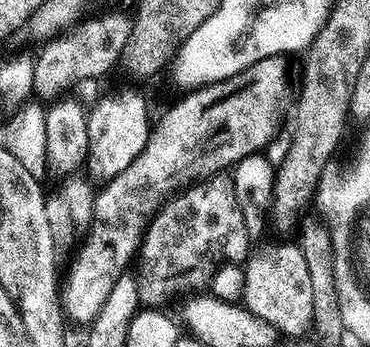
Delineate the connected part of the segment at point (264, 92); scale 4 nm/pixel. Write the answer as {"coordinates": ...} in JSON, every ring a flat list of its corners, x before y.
{"coordinates":[[287,56,262,59,232,78,185,92,176,101,180,109,176,108,176,113,172,113,172,117,168,117,164,125,154,125,149,132,146,147,140,152,138,159,134,159,134,163,130,163,130,167,122,171,122,175,107,182,96,193,99,201,108,201,108,213,104,213,108,229,96,229,96,233,91,233,92,241,84,238,79,248,84,252,84,257,73,256,70,261,72,270,68,273,69,297,66,297,66,311,78,324,83,327,90,326,98,311,102,310,114,283,119,276,129,272,128,264,131,261,133,264,134,258,139,254,140,243,144,240,148,224,164,208,167,201,171,201,175,194,187,189,189,185,223,174,247,156,267,150,266,147,275,139,280,124,283,121,285,124,294,101,294,85,293,82,292,85,288,82,288,61]]}

